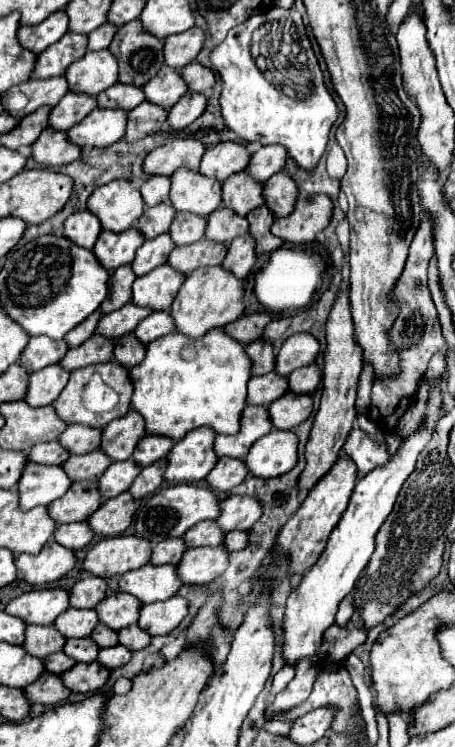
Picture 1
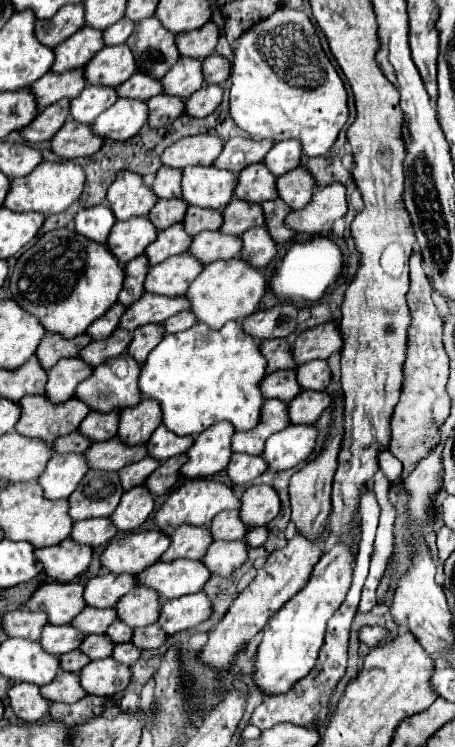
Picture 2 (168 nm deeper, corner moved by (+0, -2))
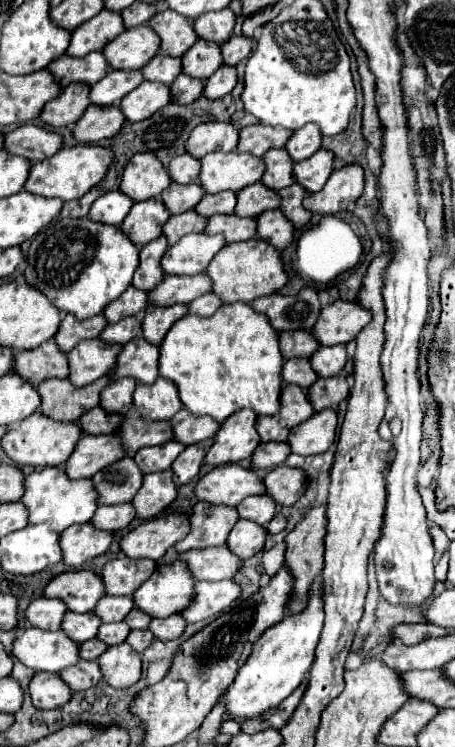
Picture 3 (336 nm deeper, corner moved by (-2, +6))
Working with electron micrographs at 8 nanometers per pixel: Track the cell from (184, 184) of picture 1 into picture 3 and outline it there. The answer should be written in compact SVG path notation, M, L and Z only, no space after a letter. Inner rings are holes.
M213 152L201 158L201 186L215 194L221 190L239 192L261 180L265 172L263 158L239 152Z

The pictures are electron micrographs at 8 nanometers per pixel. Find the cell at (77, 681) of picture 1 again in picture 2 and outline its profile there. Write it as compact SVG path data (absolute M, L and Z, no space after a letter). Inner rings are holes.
M113 658L93 660L79 672L81 688L87 694L95 696L113 696L117 692L123 692L129 684L129 668L123 664L117 664Z

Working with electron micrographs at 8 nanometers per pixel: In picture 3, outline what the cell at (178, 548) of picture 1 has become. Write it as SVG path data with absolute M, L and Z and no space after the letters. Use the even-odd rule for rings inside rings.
M197 502L191 514L191 532L175 544L177 552L183 554L193 548L209 548L227 542L227 536L239 520L235 506Z

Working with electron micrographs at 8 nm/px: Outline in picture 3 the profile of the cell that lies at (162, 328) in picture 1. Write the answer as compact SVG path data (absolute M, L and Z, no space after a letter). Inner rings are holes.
M209 292L209 294L203 294L203 296L199 296L197 300L193 300L193 302L189 304L189 312L191 312L191 314L197 314L197 316L211 316L211 314L215 314L215 310L217 310L219 306L221 306L219 296L213 294L213 292Z

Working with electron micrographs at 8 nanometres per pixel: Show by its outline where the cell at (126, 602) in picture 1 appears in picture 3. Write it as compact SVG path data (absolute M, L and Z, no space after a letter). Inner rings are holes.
M183 560L163 562L153 576L141 584L139 592L135 592L135 606L147 612L153 618L163 618L171 614L183 612L191 600L195 590L195 580L189 566Z

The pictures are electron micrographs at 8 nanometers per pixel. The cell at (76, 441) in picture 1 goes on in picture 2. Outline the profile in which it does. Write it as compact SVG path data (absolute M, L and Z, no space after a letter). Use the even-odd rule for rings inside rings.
M89 412L85 420L79 424L79 432L89 440L89 442L103 442L111 440L117 434L117 416L119 412Z

